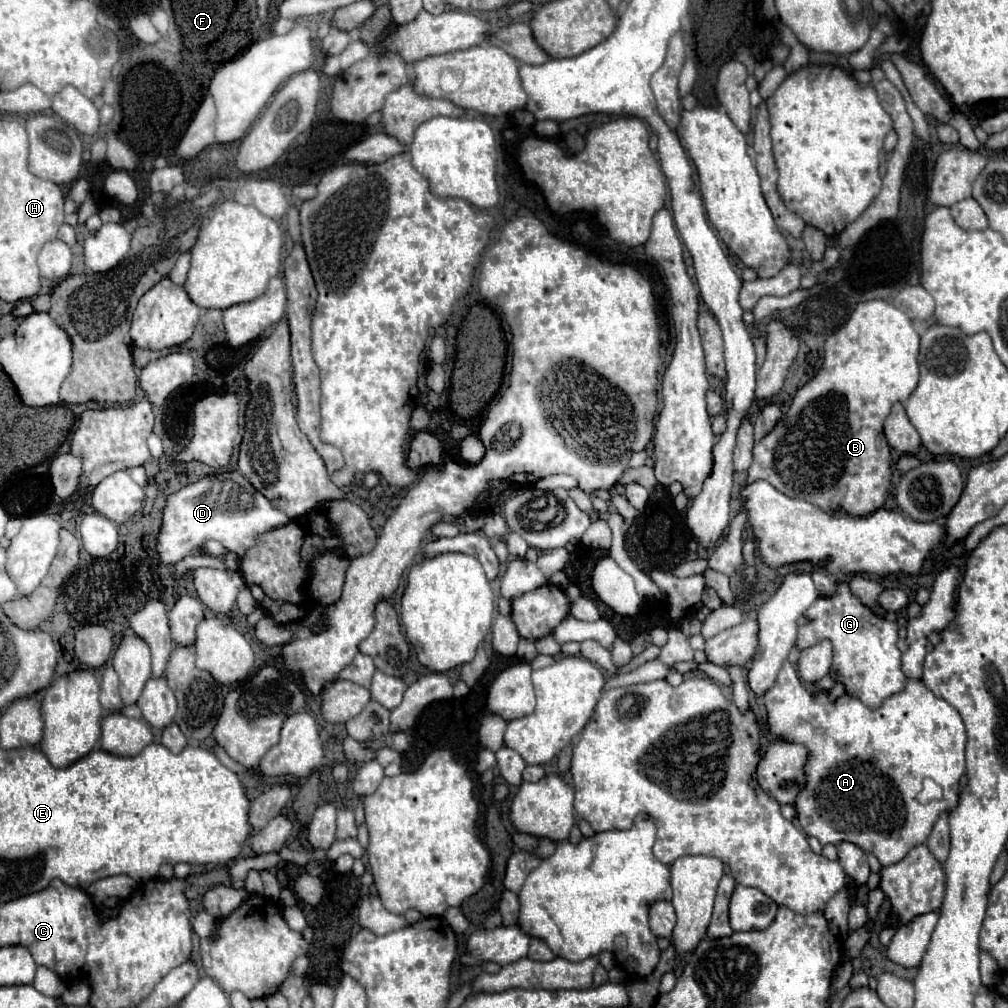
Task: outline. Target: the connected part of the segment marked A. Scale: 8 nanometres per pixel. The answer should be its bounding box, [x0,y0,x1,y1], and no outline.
[765,661,965,867]

